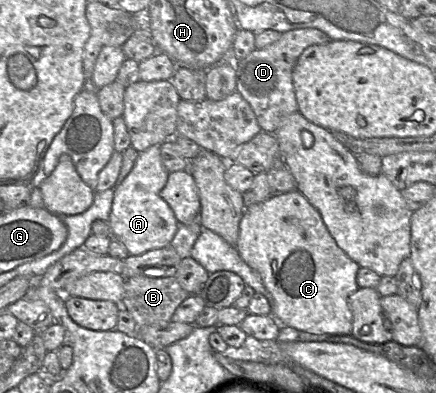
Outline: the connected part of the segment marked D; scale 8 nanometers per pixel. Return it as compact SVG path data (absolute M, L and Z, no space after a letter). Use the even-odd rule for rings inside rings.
M300 28L282 33L274 43L255 49L236 65L236 91L250 104L262 131L274 134L283 118L297 112L298 104L293 86L293 68L302 52L309 46L325 44L331 39L316 28Z

